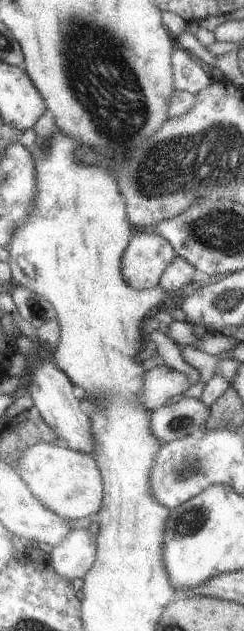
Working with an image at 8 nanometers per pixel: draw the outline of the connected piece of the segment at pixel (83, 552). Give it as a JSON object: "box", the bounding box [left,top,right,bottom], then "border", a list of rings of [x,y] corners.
{"box":[49,528,96,581],"border":[[[89,528],[69,531],[49,554],[53,573],[67,581],[83,578],[95,563],[96,547],[96,537],[89,533]]]}

